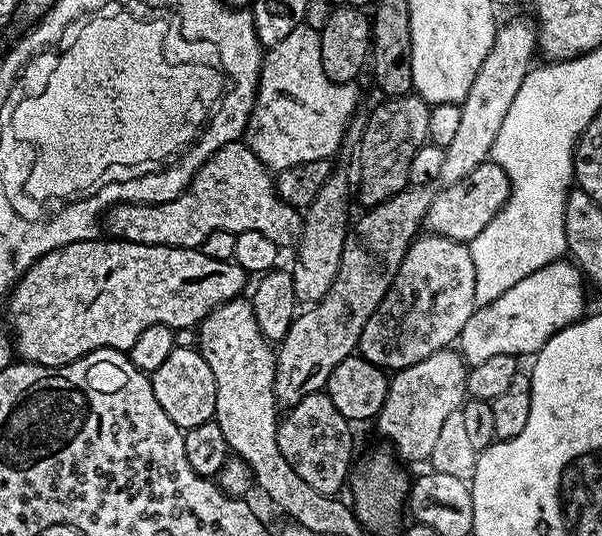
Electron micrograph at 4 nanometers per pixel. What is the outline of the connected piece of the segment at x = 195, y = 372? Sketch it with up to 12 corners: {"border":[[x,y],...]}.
{"border":[[177,347],[150,375],[177,427],[211,422],[216,377],[202,352]]}

